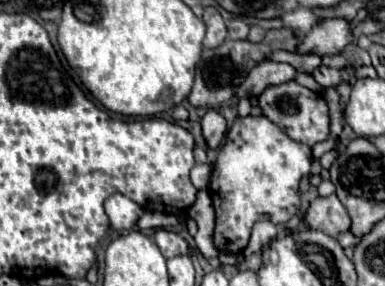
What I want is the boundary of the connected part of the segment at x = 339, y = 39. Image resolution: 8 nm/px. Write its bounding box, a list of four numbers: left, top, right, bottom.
[300,18,354,56]

